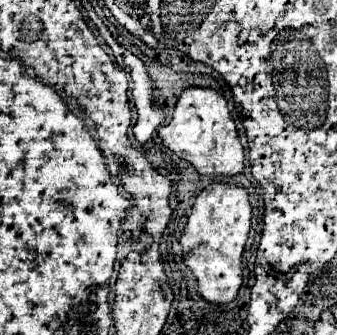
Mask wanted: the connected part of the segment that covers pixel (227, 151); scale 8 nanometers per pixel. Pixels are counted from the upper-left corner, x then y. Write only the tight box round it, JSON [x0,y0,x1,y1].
[159,86,245,176]

